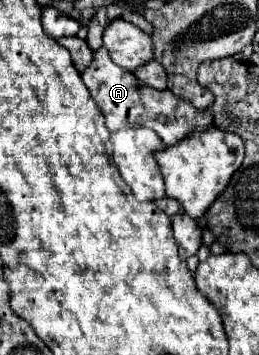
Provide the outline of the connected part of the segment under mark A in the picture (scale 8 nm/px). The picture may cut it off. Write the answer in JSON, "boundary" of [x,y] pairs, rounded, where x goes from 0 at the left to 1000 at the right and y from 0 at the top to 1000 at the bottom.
{"boundary":[[[394,132],[363,149],[363,172],[347,177],[347,189],[317,206],[317,228],[332,234],[355,279],[371,285],[371,296],[394,307],[402,330],[409,330],[409,358],[425,375],[471,363],[471,358],[571,358],[587,363],[625,397],[633,408],[680,408],[680,397],[703,397],[710,386],[726,386],[749,369],[788,369],[826,346],[826,318],[811,307],[757,307],[749,296],[734,296],[726,285],[703,285],[695,273],[672,273],[664,256],[610,256],[587,251],[579,273],[564,273],[564,245],[541,245],[533,223],[517,217],[517,206],[456,189],[417,144]]]}

